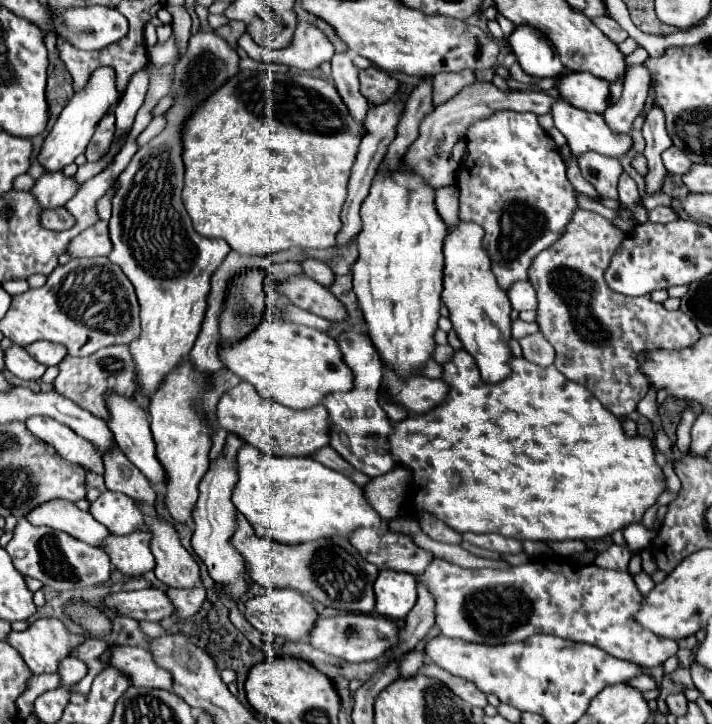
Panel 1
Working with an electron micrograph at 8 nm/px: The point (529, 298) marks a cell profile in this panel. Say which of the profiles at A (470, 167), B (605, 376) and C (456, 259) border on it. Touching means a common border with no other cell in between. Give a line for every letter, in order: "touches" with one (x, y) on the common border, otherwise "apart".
A: touches (516, 282)
B: touches (535, 293)
C: touches (509, 300)

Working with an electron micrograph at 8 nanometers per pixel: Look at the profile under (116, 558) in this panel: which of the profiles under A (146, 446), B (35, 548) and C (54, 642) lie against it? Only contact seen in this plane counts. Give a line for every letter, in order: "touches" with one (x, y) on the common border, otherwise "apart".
A: apart
B: touches (107, 555)
C: apart

